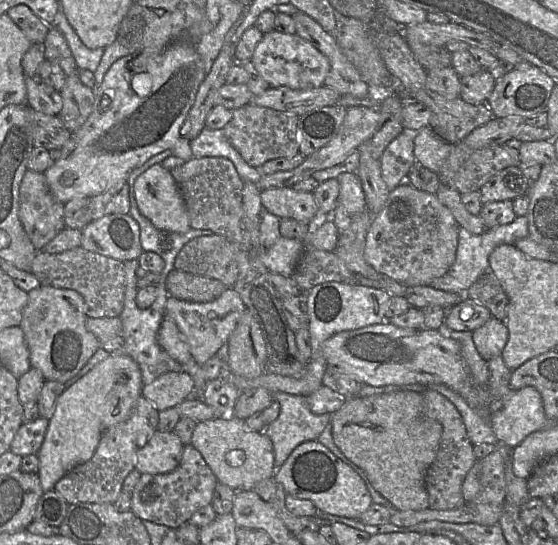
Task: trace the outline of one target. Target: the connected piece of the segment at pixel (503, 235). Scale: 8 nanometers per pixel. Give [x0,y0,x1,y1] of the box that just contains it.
[429,216,529,295]

